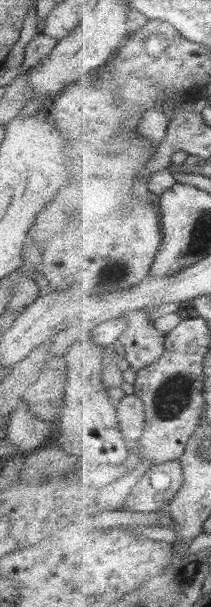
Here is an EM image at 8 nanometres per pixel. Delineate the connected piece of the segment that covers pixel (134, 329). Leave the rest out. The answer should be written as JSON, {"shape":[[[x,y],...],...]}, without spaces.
{"shape":[[[127,311],[123,318],[129,320],[129,327],[121,335],[119,345],[123,348],[127,360],[130,360],[133,370],[140,371],[147,368],[165,355],[167,352],[167,334],[157,329],[155,325],[151,326],[151,320],[147,316],[144,316],[140,311]]]}

